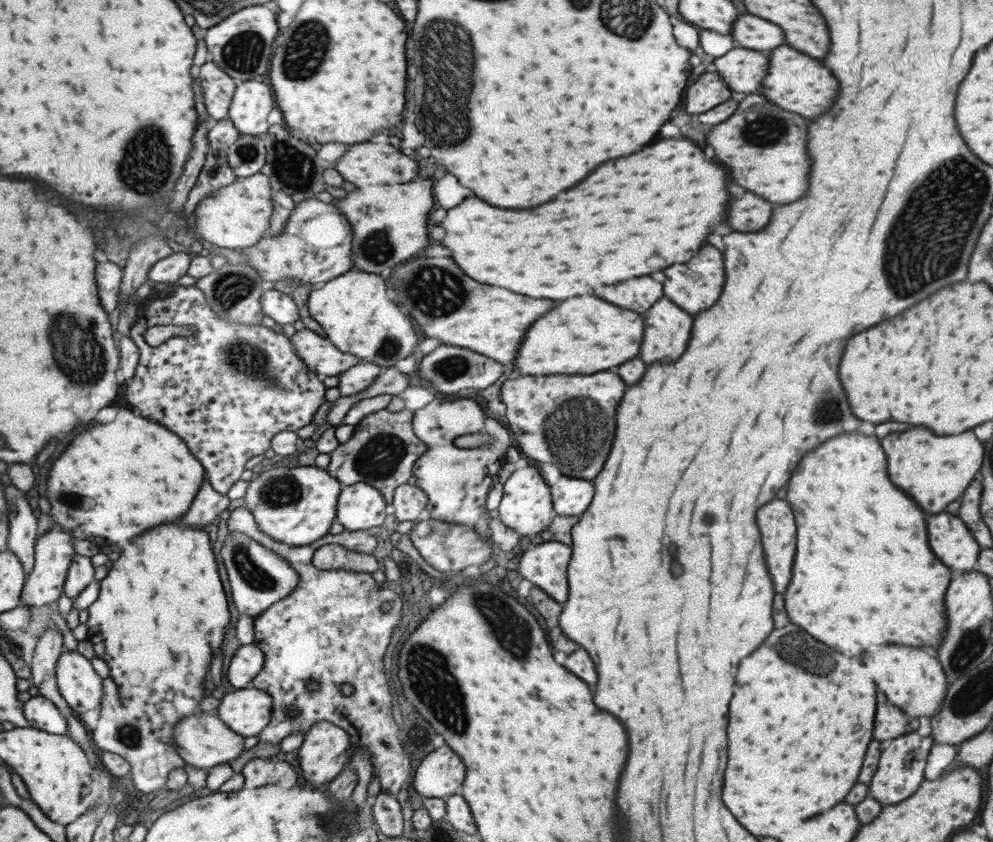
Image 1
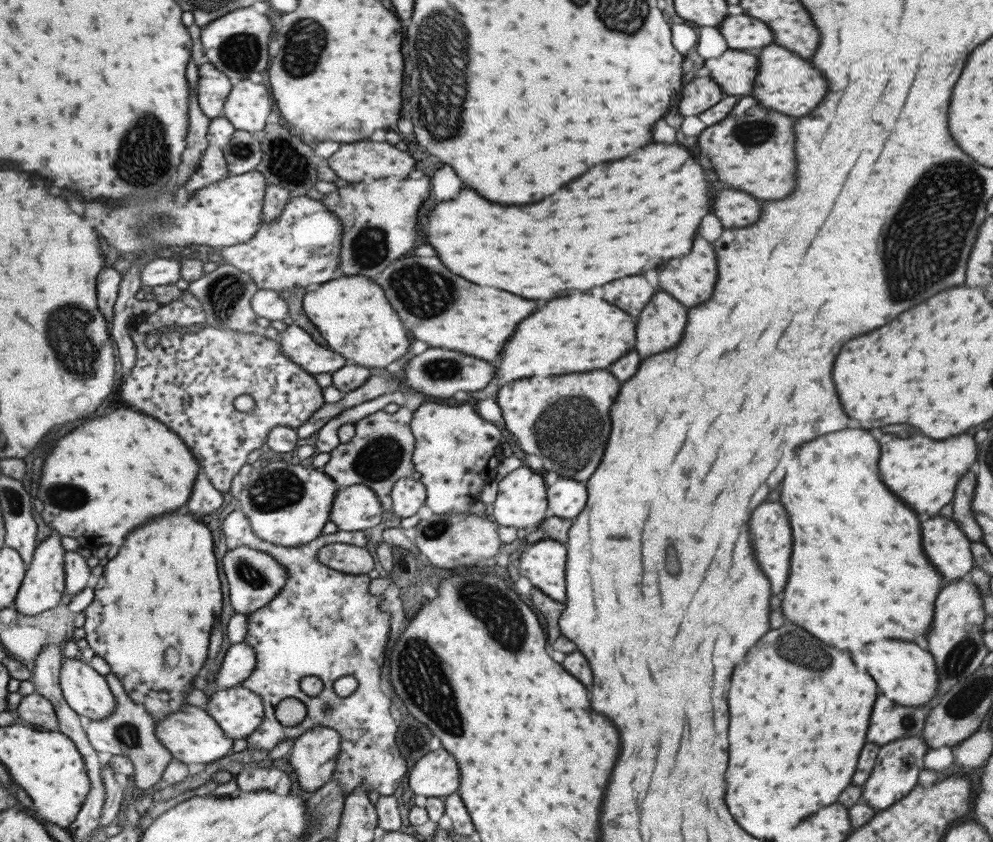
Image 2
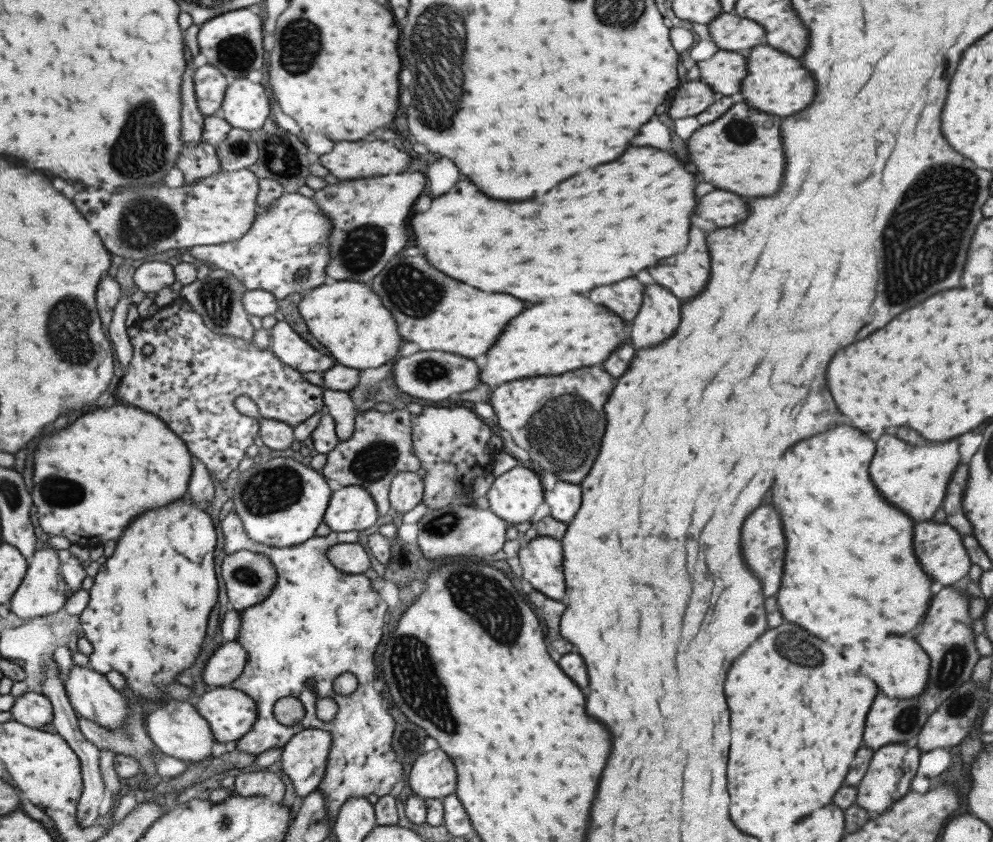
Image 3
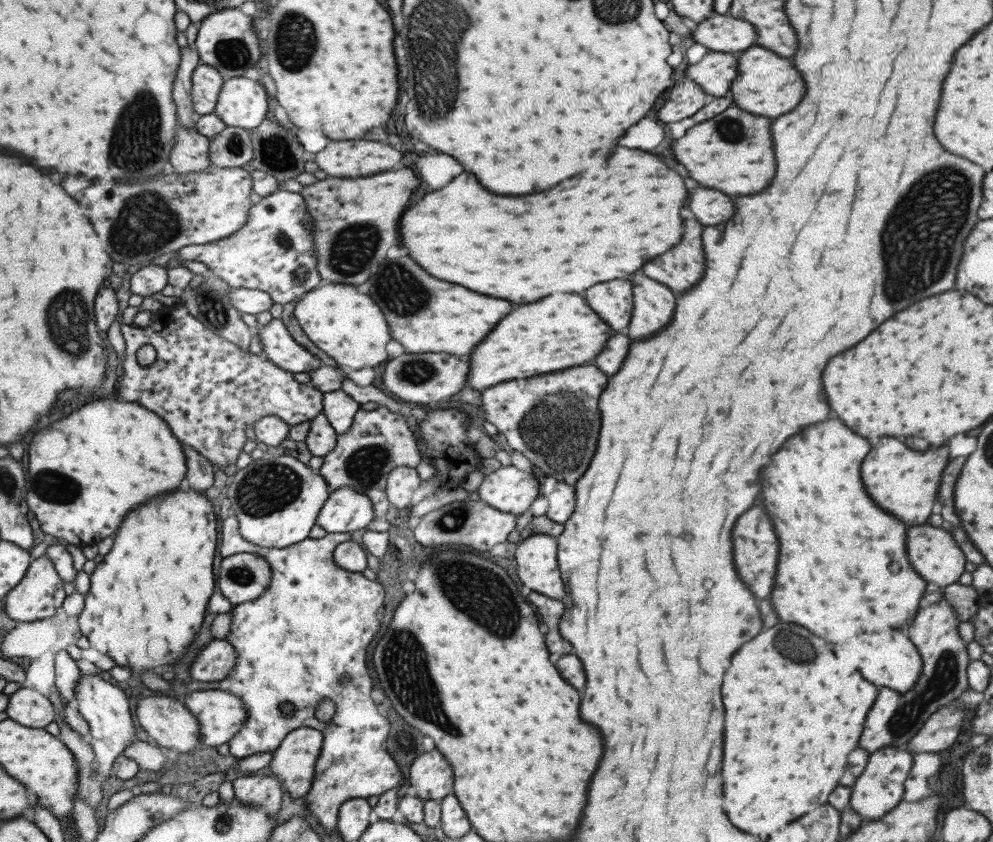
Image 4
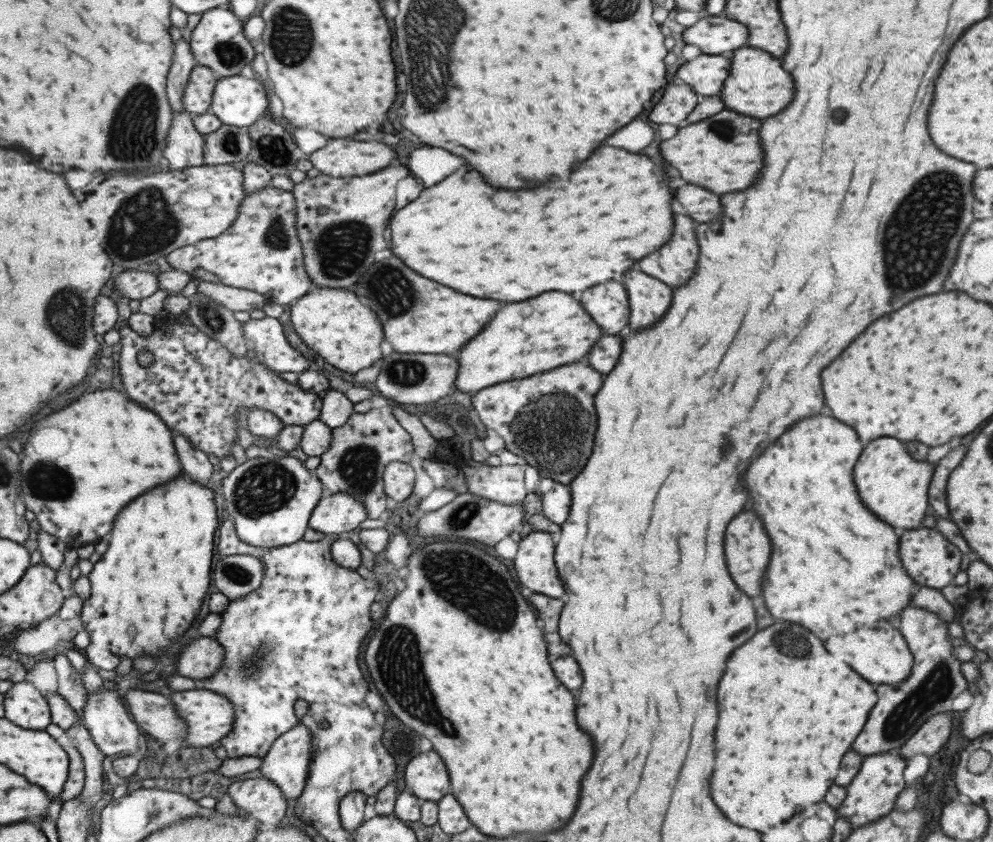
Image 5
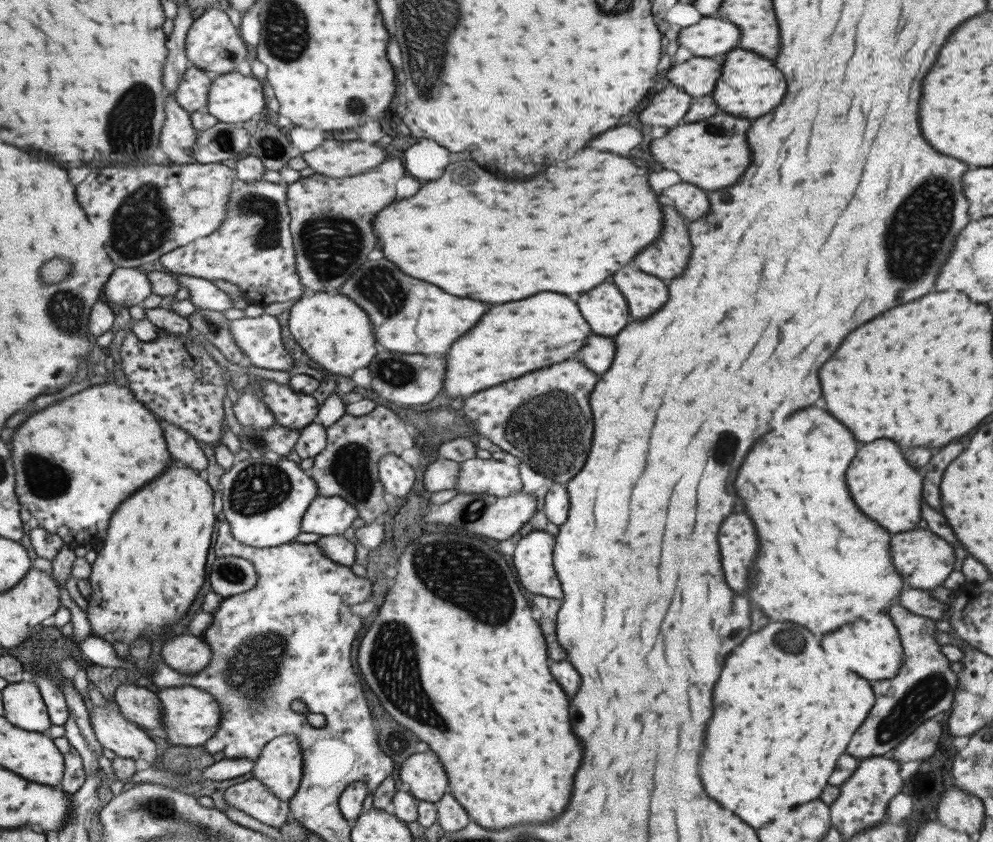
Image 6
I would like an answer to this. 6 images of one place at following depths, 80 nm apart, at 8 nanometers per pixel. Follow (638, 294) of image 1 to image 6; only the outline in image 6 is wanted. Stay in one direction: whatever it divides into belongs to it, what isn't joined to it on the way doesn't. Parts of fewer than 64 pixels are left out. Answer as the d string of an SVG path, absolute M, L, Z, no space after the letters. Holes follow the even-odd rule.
M599 284L581 294L575 304L593 334L615 336L627 324L626 300L613 284Z

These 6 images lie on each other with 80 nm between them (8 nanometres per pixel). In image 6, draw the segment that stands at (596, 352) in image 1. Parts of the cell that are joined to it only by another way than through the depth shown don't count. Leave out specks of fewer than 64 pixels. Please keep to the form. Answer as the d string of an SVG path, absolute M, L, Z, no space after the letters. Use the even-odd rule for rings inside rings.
M539 292L525 300L491 306L481 320L447 350L441 393L446 398L469 397L499 382L567 360L581 348L589 334L589 326L581 318L575 302L561 294Z

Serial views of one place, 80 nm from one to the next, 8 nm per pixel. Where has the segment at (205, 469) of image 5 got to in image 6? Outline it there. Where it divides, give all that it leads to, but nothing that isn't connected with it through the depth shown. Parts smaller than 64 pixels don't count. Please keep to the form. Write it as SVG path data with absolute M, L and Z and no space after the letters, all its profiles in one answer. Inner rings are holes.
M159 420L159 426L163 432L163 439L167 444L169 454L181 464L181 467L189 467L204 472L208 462L197 442L187 432L166 420Z

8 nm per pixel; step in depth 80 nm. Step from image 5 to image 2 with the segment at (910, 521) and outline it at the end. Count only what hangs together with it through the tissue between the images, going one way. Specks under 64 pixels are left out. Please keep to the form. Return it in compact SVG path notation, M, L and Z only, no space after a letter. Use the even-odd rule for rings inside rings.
M919 428L909 438L895 438L891 434L883 434L879 438L879 460L877 472L881 482L893 492L903 504L913 508L917 516L935 516L939 508L943 508L953 494L953 486L959 476L971 466L977 456L977 448L973 444L972 428L963 434L955 434L949 438L929 438Z

